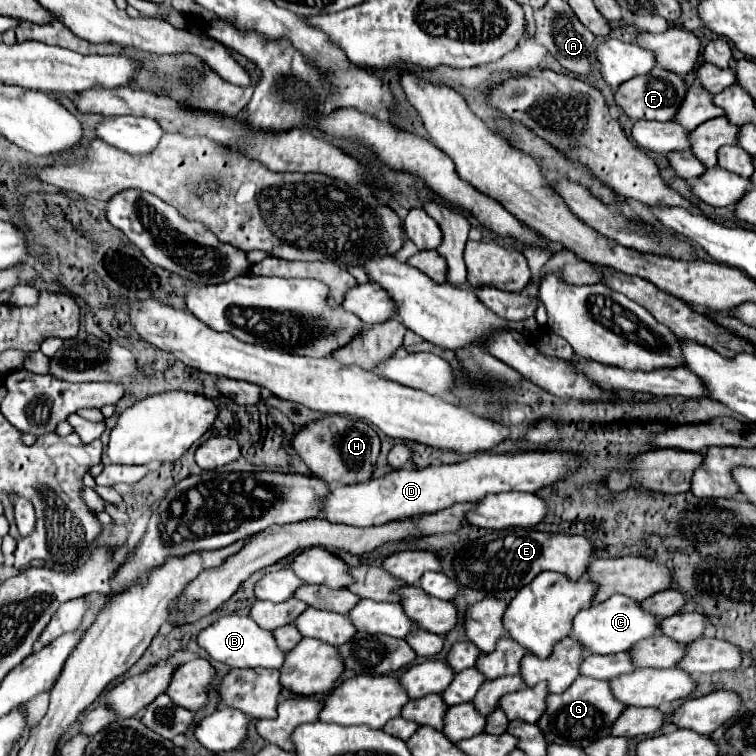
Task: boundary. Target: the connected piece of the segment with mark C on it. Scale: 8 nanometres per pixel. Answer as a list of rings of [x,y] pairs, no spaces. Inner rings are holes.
[[[615,594],[607,598],[601,604],[593,604],[591,608],[585,608],[575,616],[571,622],[571,638],[575,638],[587,654],[615,654],[615,652],[627,652],[635,642],[649,638],[657,632],[655,616],[645,612],[639,602]]]

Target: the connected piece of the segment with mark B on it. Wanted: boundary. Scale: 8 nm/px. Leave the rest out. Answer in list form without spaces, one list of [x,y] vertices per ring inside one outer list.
[[[221,616],[217,622],[213,622],[211,626],[207,626],[205,630],[199,632],[197,636],[197,644],[217,662],[223,662],[231,668],[281,668],[283,664],[283,654],[277,644],[275,638],[269,630],[259,628],[249,616]]]

